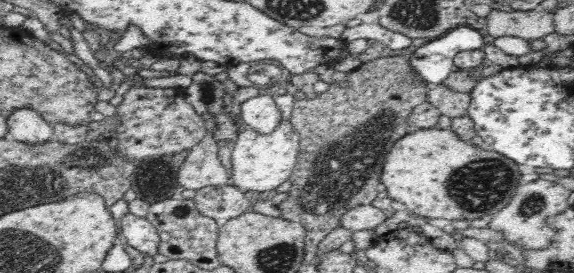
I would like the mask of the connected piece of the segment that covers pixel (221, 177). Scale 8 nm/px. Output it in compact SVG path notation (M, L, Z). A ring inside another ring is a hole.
M203 113L201 117L206 123L206 133L189 149L179 165L176 176L179 190L196 191L206 186L227 185L229 182L230 175L219 160L217 142L213 137L217 129L215 115Z

